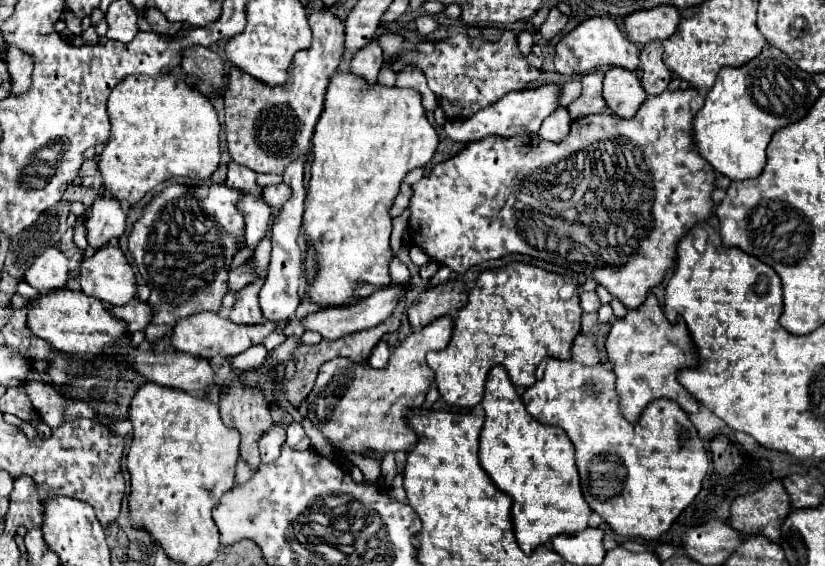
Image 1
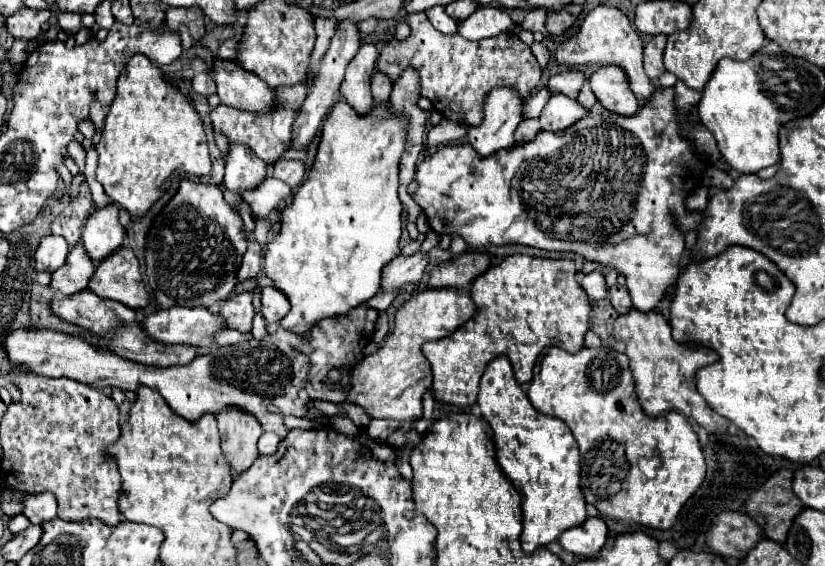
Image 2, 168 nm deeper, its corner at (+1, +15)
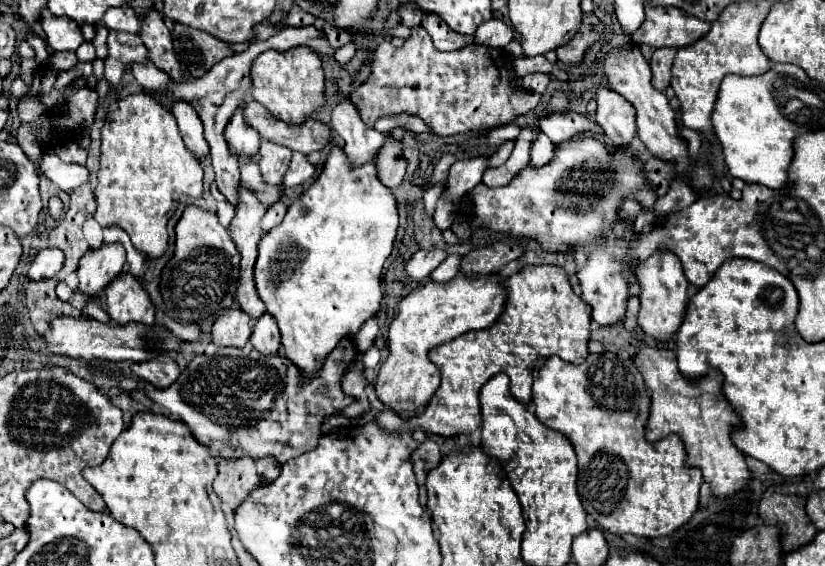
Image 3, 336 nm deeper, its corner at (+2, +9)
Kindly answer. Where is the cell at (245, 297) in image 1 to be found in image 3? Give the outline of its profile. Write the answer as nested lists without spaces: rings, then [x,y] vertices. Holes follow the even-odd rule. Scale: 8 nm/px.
[[[228,309],[214,321],[212,343],[220,347],[244,347],[250,333],[250,317],[242,309]]]

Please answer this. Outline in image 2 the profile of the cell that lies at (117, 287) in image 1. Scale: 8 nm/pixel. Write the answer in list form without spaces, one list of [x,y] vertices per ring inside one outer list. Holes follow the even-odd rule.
[[[121,247],[97,265],[89,289],[103,299],[127,305],[129,309],[145,309],[151,303],[141,279],[139,261],[127,247]]]

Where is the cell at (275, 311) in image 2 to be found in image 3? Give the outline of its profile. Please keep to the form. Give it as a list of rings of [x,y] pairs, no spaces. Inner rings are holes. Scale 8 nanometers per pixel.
[[[264,313],[256,325],[254,325],[254,331],[252,331],[252,337],[250,337],[250,343],[260,351],[260,353],[276,353],[280,349],[280,329],[278,329],[278,323],[276,319],[272,319],[270,313]]]

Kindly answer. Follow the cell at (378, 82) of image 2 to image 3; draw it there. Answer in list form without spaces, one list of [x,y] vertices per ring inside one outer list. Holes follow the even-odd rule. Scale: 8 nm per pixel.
[[[384,135],[386,141],[378,153],[378,167],[380,167],[380,179],[390,187],[396,189],[404,175],[408,161],[402,157],[402,141],[396,139],[394,135]]]

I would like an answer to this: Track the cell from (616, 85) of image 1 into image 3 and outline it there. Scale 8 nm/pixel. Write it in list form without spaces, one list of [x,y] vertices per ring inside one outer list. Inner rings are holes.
[[[600,87],[596,91],[596,101],[596,123],[604,129],[604,135],[610,137],[614,145],[630,145],[636,135],[636,113],[632,103],[610,87]]]

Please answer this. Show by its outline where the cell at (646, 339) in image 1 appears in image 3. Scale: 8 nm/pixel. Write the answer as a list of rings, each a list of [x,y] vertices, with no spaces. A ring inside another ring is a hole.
[[[646,339],[638,341],[638,351],[632,361],[642,373],[652,399],[650,417],[646,423],[646,439],[658,441],[670,433],[678,433],[686,443],[688,465],[702,469],[702,475],[708,483],[712,483],[712,493],[716,497],[726,497],[742,489],[750,479],[750,471],[746,467],[744,455],[730,439],[730,431],[732,427],[740,425],[740,419],[734,415],[732,407],[728,407],[724,395],[720,395],[720,371],[710,369],[704,377],[690,381],[680,373],[674,351],[650,345]]]

